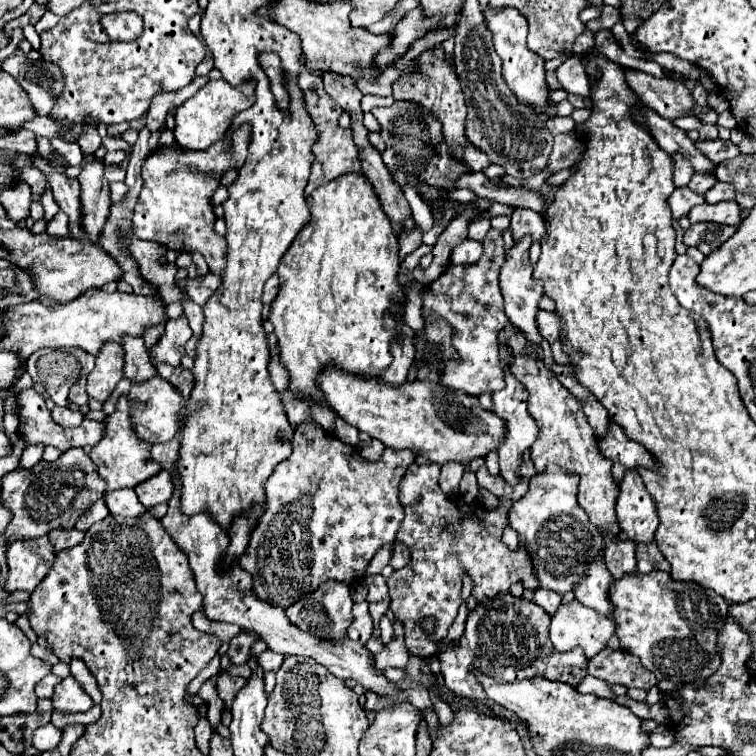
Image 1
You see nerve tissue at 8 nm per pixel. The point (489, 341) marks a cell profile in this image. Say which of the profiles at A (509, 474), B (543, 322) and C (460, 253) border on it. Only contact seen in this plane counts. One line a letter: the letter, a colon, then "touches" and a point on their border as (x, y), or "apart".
A: touches (502, 369)
B: apart
C: touches (471, 262)

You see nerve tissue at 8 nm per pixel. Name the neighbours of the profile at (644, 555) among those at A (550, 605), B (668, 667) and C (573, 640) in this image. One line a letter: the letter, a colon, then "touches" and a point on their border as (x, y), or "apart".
A: apart
B: touches (652, 570)
C: apart

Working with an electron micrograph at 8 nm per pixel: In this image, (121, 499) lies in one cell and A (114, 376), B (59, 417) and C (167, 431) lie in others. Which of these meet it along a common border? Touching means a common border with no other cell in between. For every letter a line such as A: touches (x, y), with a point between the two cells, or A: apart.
A: apart
B: apart
C: apart

